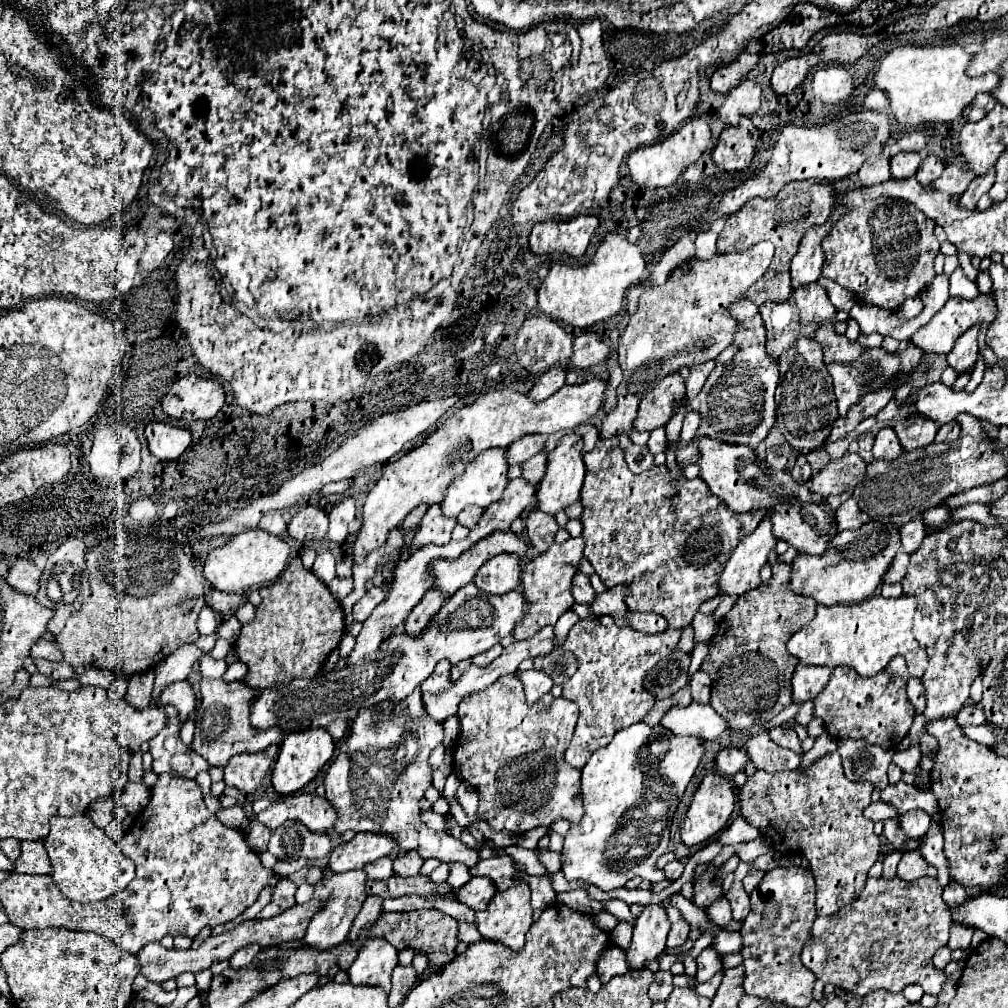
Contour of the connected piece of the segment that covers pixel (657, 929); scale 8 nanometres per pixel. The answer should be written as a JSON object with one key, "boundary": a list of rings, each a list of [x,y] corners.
{"boundary":[[[647,905],[637,917],[633,929],[633,941],[627,951],[627,963],[631,969],[641,969],[645,961],[657,959],[667,943],[671,923],[667,911],[661,905]]]}

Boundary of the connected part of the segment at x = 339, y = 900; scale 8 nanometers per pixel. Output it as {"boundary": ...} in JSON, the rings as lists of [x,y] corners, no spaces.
{"boundary":[[[309,867],[305,879],[315,887],[315,899],[327,899],[327,907],[323,907],[321,913],[317,913],[309,923],[309,929],[305,933],[305,945],[315,947],[317,951],[333,949],[347,939],[353,919],[357,917],[363,901],[367,899],[367,895],[365,895],[367,875],[361,869],[345,871],[345,873],[331,873],[329,869],[311,869]]]}

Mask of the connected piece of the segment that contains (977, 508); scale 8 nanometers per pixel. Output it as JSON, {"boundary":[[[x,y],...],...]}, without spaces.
{"boundary":[[[969,503],[969,505],[959,507],[952,512],[952,523],[963,521],[963,519],[975,519],[979,523],[997,523],[997,519],[989,513],[987,505],[981,505],[981,503]]]}

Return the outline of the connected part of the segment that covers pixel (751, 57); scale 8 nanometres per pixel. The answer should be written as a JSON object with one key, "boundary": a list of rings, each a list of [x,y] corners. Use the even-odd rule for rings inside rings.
{"boundary":[[[751,41],[745,51],[731,61],[729,65],[719,67],[713,75],[711,75],[711,89],[717,93],[727,93],[731,87],[735,87],[751,69],[755,69],[755,65],[761,59],[761,49],[763,43],[761,41]]]}

